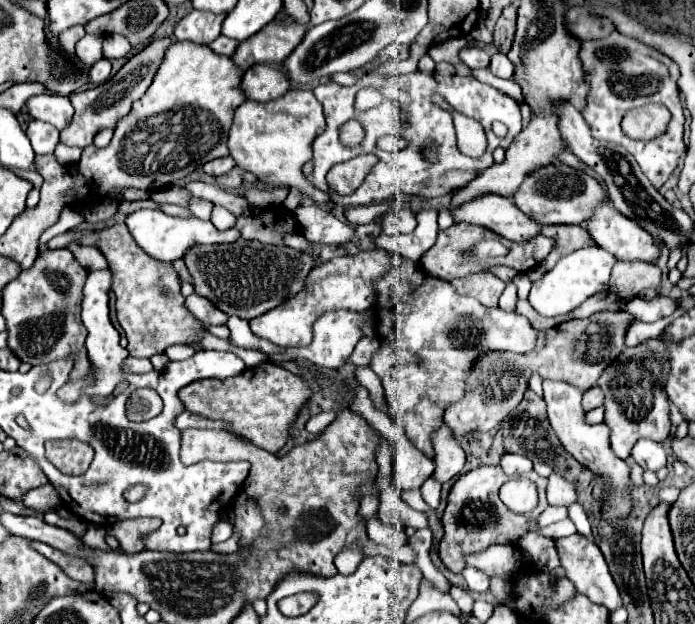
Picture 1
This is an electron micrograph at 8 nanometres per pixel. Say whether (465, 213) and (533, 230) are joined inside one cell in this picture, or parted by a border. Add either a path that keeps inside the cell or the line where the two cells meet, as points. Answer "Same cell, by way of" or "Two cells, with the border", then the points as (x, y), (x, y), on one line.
Same cell, by way of (511, 217), (515, 225)

